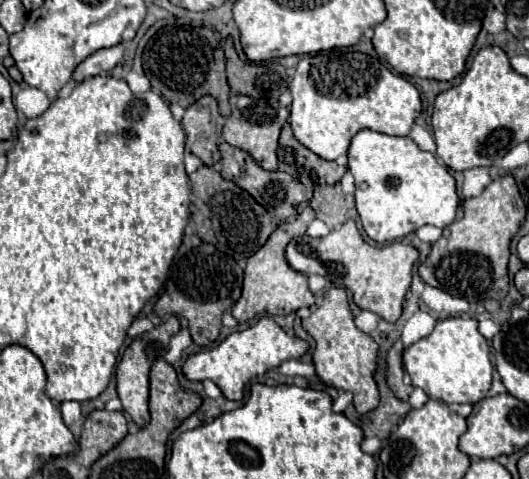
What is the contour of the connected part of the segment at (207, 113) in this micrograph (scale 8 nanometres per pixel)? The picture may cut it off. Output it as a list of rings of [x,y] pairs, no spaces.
[[[214,97],[198,99],[182,117],[186,143],[194,147],[194,155],[198,155],[208,167],[220,160],[218,132],[222,132],[222,119],[226,118],[220,115]]]

